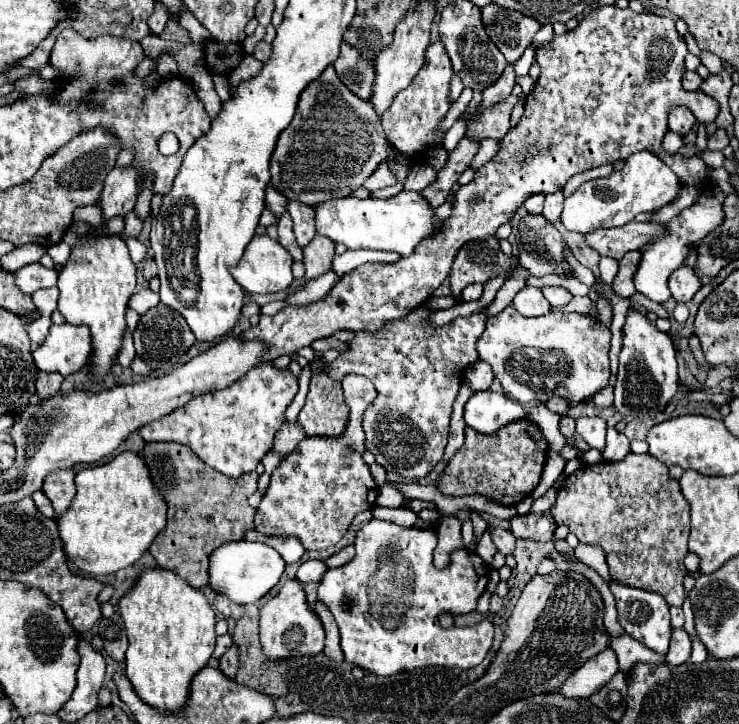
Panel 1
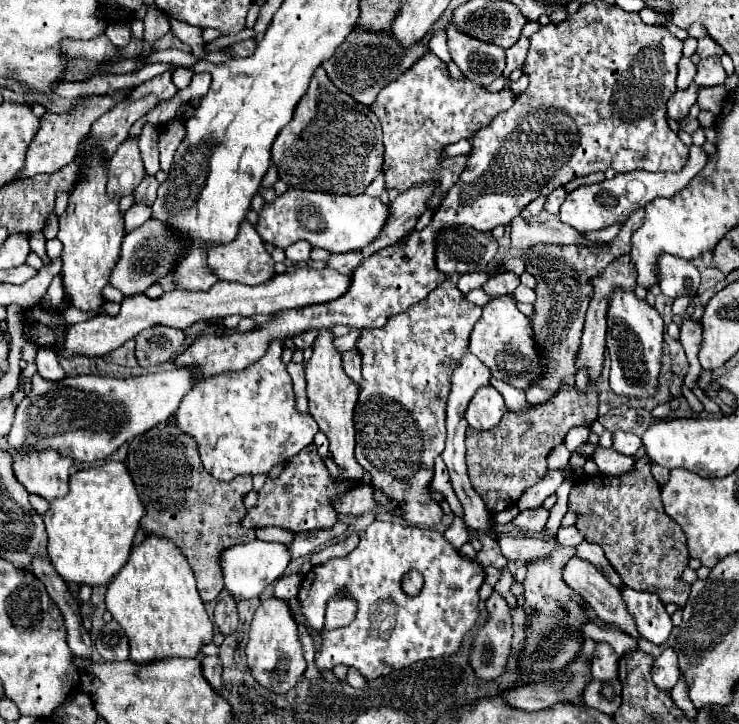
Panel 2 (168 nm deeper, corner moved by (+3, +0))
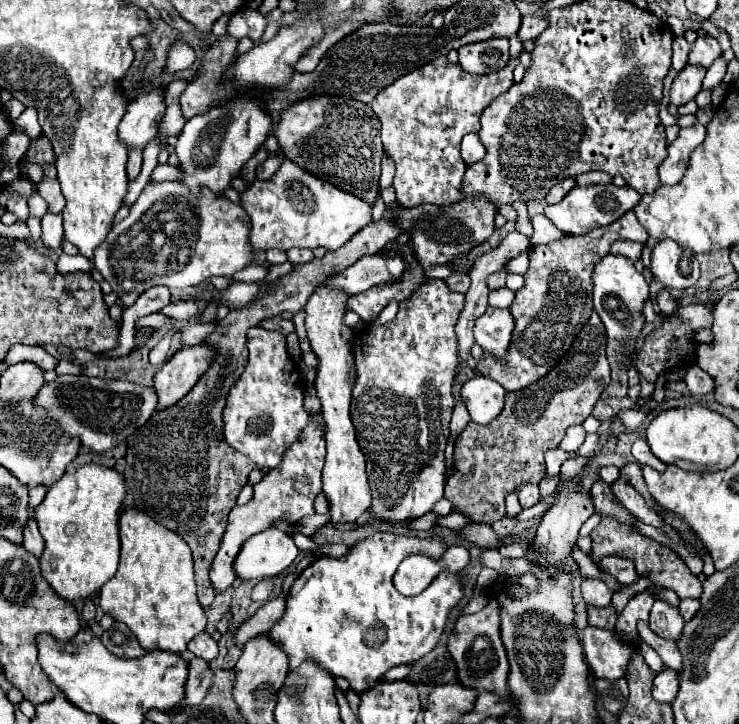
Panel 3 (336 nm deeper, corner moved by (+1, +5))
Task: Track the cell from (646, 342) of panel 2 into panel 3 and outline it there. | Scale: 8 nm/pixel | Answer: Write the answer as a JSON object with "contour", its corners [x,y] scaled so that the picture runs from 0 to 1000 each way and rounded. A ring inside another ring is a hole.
{"contour":[[[821,352],[808,363],[802,377],[802,421],[821,454],[824,468],[843,474],[854,485],[867,477],[873,452],[870,424],[876,413],[878,413],[878,394],[851,358],[846,358],[843,352]]]}

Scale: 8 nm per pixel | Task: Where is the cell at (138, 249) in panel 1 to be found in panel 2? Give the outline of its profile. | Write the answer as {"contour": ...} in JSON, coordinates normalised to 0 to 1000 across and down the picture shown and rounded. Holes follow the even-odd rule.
{"contour":[[[180,279],[177,287],[169,293],[169,318],[175,320],[177,315],[185,315],[202,301],[204,301],[204,285],[196,279]]]}

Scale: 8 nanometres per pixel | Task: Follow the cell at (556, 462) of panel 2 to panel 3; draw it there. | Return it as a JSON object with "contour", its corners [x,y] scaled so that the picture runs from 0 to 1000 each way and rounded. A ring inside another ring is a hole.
{"contour":[[[778,587],[778,590],[770,590],[770,593],[767,593],[767,598],[765,598],[765,604],[762,604],[762,609],[759,609],[756,617],[759,617],[762,623],[781,623],[781,620],[786,617],[789,606],[792,606],[792,593],[789,593],[789,587]]]}

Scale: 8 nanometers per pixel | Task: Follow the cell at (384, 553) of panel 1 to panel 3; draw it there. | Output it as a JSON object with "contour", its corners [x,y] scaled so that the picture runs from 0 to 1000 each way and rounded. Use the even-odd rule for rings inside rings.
{"contour":[[[510,733],[505,742],[480,750],[464,769],[426,772],[388,819],[383,855],[364,869],[391,905],[391,924],[424,913],[451,935],[467,935],[475,952],[491,957],[505,949],[529,921],[562,916],[589,896],[608,847],[627,827],[629,789],[597,789],[564,825],[548,825],[532,811],[537,780],[562,764],[594,775],[605,761],[597,742],[556,742]]]}

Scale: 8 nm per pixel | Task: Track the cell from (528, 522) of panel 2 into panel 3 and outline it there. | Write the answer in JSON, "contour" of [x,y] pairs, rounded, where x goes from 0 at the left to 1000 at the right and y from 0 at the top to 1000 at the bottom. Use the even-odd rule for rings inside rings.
{"contour":[[[708,670],[702,675],[702,695],[708,703],[721,700],[729,692],[729,673],[727,670]]]}

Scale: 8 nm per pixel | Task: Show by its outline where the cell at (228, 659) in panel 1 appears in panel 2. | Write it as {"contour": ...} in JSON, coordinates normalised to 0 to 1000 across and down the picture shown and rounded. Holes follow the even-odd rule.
{"contour":[[[277,906],[272,912],[272,920],[275,920],[275,936],[286,945],[286,950],[291,956],[299,953],[299,917],[296,917],[296,909],[294,906]]]}

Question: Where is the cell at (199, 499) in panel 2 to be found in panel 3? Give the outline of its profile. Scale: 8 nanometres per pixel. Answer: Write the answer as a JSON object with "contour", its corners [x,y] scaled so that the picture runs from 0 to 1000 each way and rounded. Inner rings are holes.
{"contour":[[[524,286],[513,305],[491,314],[472,336],[467,336],[467,341],[442,347],[437,358],[424,358],[405,366],[356,413],[340,419],[337,424],[310,430],[310,435],[299,441],[294,454],[280,465],[280,474],[291,477],[296,485],[286,510],[242,557],[210,570],[172,606],[166,656],[175,678],[180,681],[183,698],[212,722],[237,733],[261,758],[267,825],[275,838],[283,838],[291,827],[291,811],[283,800],[283,783],[296,761],[307,728],[307,711],[318,700],[318,689],[334,667],[337,653],[345,648],[342,637],[304,615],[299,579],[310,535],[323,523],[334,501],[334,454],[350,449],[364,438],[380,435],[383,430],[394,430],[396,435],[399,430],[410,430],[418,407],[445,380],[470,372],[491,352],[513,349],[513,344],[537,330],[543,322],[545,314],[537,308],[535,289]]]}

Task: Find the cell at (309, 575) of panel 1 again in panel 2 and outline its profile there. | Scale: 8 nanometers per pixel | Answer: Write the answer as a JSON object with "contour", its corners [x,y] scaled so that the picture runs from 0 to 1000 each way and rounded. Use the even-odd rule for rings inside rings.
{"contour":[[[391,793],[375,801],[372,812],[369,812],[369,823],[378,829],[394,829],[399,823],[399,818],[405,815],[405,801],[410,801],[405,793]]]}

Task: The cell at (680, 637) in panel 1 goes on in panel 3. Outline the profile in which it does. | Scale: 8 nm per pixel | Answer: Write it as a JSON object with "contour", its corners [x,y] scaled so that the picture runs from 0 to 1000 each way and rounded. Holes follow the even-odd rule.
{"contour":[[[900,921],[886,932],[884,941],[884,963],[894,971],[908,971],[916,960],[919,952],[919,930],[911,927],[908,921]]]}

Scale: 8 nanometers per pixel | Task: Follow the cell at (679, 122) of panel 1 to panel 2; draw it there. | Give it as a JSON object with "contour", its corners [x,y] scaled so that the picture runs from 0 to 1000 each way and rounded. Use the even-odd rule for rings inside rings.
{"contour":[[[940,113],[932,122],[927,122],[927,124],[916,122],[913,130],[908,133],[908,138],[903,141],[903,160],[911,163],[911,166],[916,166],[916,169],[922,163],[927,163],[932,157],[932,149],[943,138],[943,124],[946,124],[946,119]]]}

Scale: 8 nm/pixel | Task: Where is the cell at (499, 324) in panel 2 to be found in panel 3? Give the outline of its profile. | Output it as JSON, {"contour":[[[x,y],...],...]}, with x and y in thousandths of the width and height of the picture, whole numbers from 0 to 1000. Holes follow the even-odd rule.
{"contour":[[[659,424],[659,430],[645,441],[640,452],[643,471],[656,488],[667,490],[678,504],[683,504],[683,485],[689,485],[694,452],[697,446],[689,427]]]}

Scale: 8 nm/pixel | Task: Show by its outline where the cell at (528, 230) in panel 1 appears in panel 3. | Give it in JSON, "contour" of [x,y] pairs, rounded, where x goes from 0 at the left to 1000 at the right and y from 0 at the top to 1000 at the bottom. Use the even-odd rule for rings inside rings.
{"contour":[[[851,291],[848,297],[843,297],[840,302],[835,302],[832,308],[821,314],[811,314],[792,325],[781,325],[775,333],[775,358],[770,358],[773,327],[765,330],[767,344],[762,344],[762,355],[767,358],[762,360],[778,363],[775,369],[765,369],[765,372],[746,372],[746,363],[751,363],[746,344],[743,347],[737,347],[735,341],[716,344],[716,374],[710,377],[710,396],[705,396],[697,405],[697,416],[691,421],[691,432],[700,449],[694,454],[694,474],[686,490],[689,504],[681,510],[664,490],[656,488],[656,496],[645,501],[645,510],[651,518],[664,521],[673,529],[678,529],[683,540],[700,540],[700,537],[710,537],[727,529],[727,523],[740,518],[743,510],[748,510],[759,499],[765,485],[770,485],[775,468],[783,463],[783,457],[800,438],[802,369],[813,360],[813,355],[824,349],[829,333],[838,333],[838,330],[846,333],[846,314],[851,314],[851,333],[862,333],[862,336],[876,333],[878,327],[876,319],[867,314],[859,294]]]}

